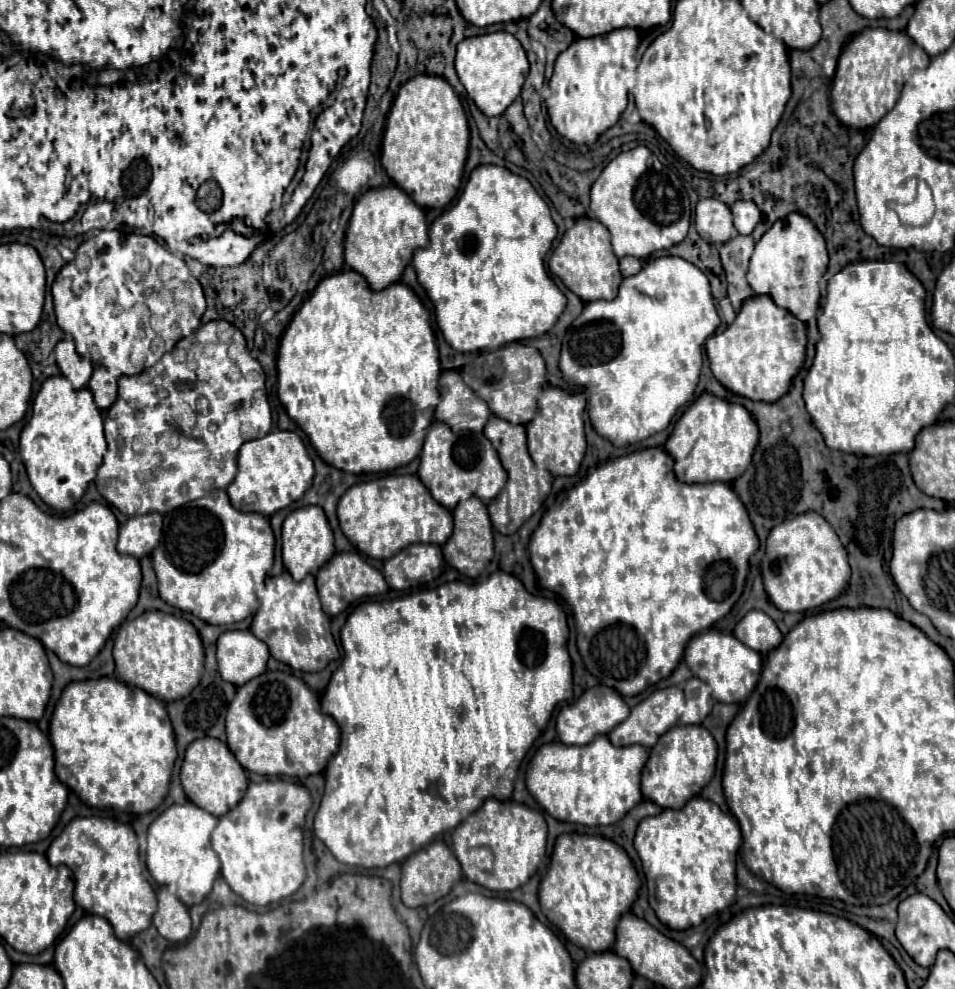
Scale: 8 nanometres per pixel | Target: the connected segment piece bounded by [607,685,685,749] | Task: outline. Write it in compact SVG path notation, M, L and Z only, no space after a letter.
M673 685L673 687L667 687L667 689L659 689L659 691L651 693L647 699L643 699L639 705L635 705L635 707L631 709L631 715L629 715L623 723L619 723L617 727L613 727L607 737L609 737L609 741L611 741L613 745L619 745L619 747L639 743L639 745L643 745L643 747L649 749L651 745L655 745L655 741L657 741L669 727L673 727L673 725L679 721L679 717L681 717L681 713L683 713L683 703L685 703L685 697L683 697L681 687Z

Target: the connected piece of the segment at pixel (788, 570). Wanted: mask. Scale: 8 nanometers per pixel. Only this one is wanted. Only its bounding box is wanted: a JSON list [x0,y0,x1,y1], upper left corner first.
[761,511,851,613]

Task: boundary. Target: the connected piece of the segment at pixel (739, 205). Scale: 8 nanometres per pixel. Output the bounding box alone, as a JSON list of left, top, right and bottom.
[731,201,761,235]

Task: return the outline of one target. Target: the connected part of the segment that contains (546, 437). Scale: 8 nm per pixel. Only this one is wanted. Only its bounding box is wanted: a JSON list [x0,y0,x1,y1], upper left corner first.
[527,385,585,475]

